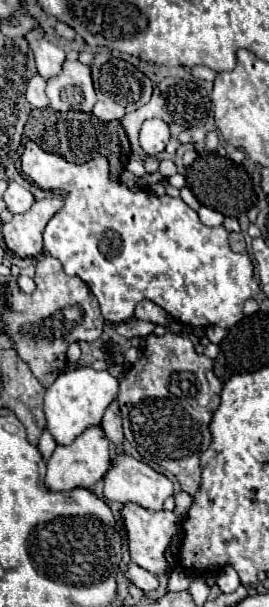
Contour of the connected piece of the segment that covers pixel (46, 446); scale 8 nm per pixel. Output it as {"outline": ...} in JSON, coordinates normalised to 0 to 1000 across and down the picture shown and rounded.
{"outline":[[[160,708],[152,722],[145,722],[145,738],[152,738],[152,748],[160,748],[160,755],[167,755],[167,758],[197,748],[204,735],[212,735],[212,728],[204,728],[204,725],[197,725],[197,718],[182,715],[182,708]]]}

